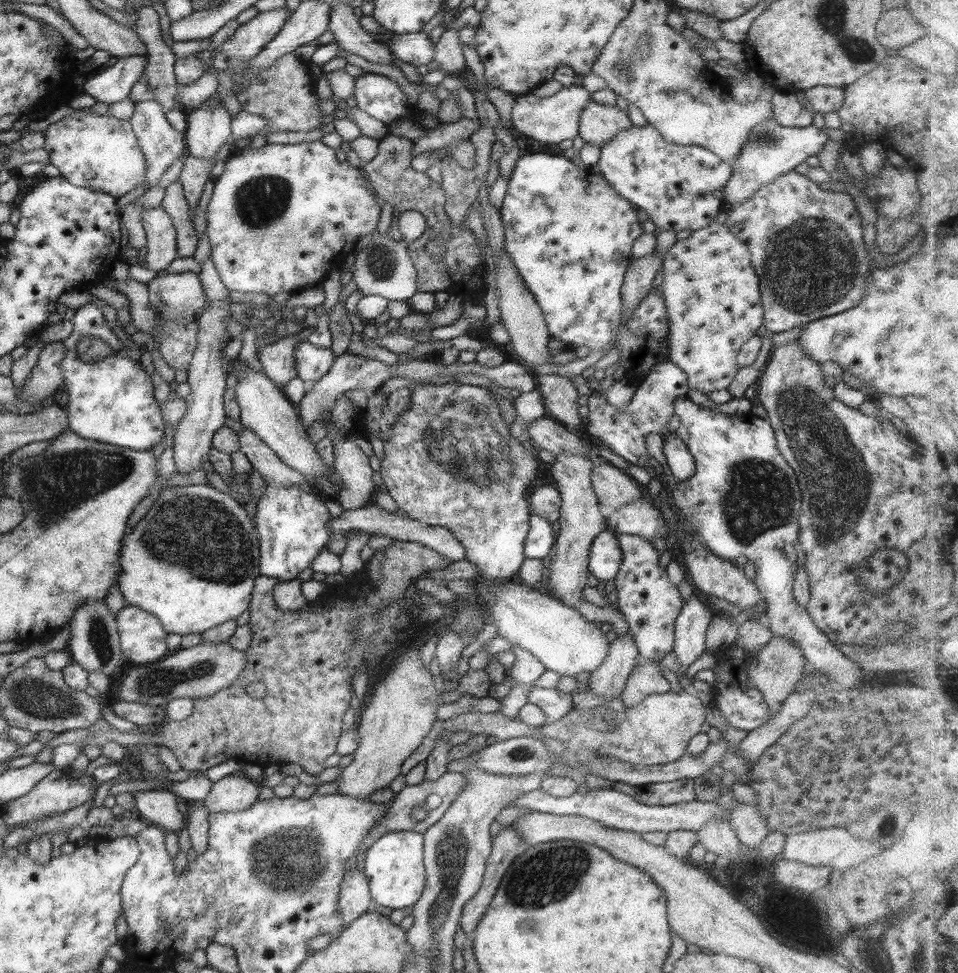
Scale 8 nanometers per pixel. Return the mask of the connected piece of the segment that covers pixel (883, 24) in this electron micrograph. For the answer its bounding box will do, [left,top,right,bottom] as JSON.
[875,7,923,52]

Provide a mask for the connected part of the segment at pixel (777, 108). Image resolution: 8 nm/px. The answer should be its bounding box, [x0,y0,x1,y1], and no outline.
[768,92,813,128]

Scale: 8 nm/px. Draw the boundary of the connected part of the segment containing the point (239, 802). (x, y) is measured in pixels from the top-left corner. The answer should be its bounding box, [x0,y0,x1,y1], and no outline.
[202,773,257,813]

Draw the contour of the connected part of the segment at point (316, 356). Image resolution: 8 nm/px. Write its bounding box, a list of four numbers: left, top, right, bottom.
[294,342,335,386]

